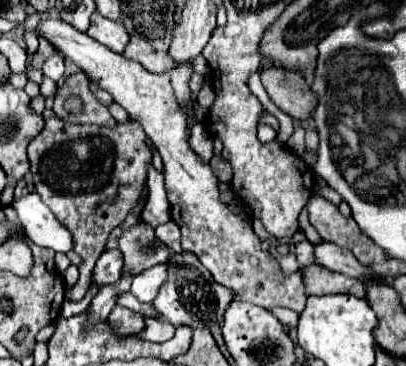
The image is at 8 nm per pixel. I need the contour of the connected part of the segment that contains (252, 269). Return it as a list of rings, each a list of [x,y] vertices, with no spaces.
[[[40,21],[38,31],[42,37],[52,41],[62,57],[72,59],[102,89],[106,89],[114,97],[114,101],[122,105],[152,139],[154,147],[162,155],[162,175],[170,201],[170,217],[182,231],[182,249],[194,253],[200,263],[212,273],[212,277],[220,285],[232,289],[242,301],[264,309],[288,307],[296,313],[302,313],[308,299],[302,283],[302,269],[294,271],[292,275],[284,275],[280,263],[272,255],[262,251],[262,241],[254,233],[252,225],[244,221],[240,213],[228,209],[228,205],[220,201],[218,177],[214,175],[210,165],[204,163],[200,155],[194,153],[188,145],[188,117],[174,97],[170,77],[166,73],[154,75],[146,71],[140,63],[112,53],[108,47],[92,41],[86,33],[76,31],[64,21]]]

